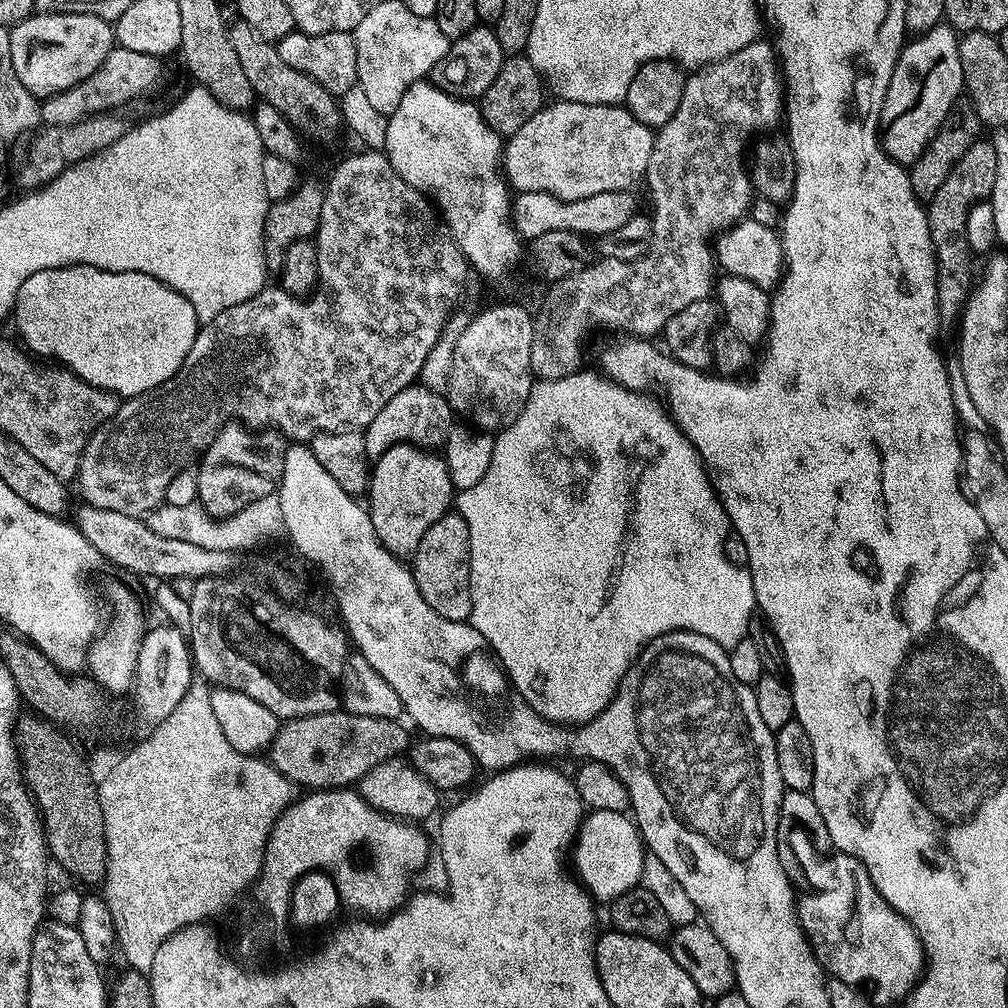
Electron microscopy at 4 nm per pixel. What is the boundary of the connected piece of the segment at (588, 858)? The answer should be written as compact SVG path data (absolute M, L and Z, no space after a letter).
M589 811L576 833L575 846L578 880L593 901L617 900L641 883L646 845L640 838L639 828L625 813Z

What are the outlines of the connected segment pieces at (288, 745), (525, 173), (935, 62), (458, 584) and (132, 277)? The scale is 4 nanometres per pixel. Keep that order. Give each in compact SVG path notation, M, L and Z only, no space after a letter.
M343 710L300 716L281 723L266 756L293 786L331 790L355 785L374 766L403 757L409 751L408 732L400 720L370 718Z
M553 99L545 103L542 108L534 114L528 122L523 123L519 127L518 132L507 137L506 143L502 148L502 170L506 175L506 179L517 193L522 192L545 192L546 194L554 194L554 198L562 198L563 200L577 200L578 198L590 198L594 194L606 194L607 192L626 192L633 186L645 179L648 163L650 162L650 154L652 153L652 141L654 139L653 129L647 128L638 118L634 118L634 114L628 112L627 107L618 104L583 104L582 102L570 102L569 100Z
M941 22L930 30L913 35L900 52L898 62L894 66L894 74L890 78L890 86L886 90L886 98L880 111L880 145L884 153L894 162L911 166L926 150L926 146L934 138L938 126L950 114L950 106L961 99L964 92L964 75L962 74L962 58L960 57L960 36L955 28Z
M459 514L438 518L422 534L418 550L410 558L412 577L430 610L442 614L447 620L467 621L472 614L470 590L470 530Z
M85 264L30 274L18 290L15 316L16 328L30 351L57 360L79 380L117 398L146 394L162 386L186 362L186 354L190 354L190 346L194 346L196 333L202 327L187 298L158 282L158 278L137 272L111 272Z

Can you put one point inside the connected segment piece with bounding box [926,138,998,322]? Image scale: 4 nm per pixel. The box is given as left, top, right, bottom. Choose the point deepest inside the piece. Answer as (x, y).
(971, 182)

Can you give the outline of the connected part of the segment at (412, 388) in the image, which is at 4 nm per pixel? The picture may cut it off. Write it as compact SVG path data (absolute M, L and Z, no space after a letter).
M413 382L402 389L382 410L374 417L362 435L366 442L366 450L369 457L381 456L390 446L395 444L419 444L421 448L436 450L443 445L448 431L454 423L454 413L448 405L447 395L440 395L430 390L421 382Z

